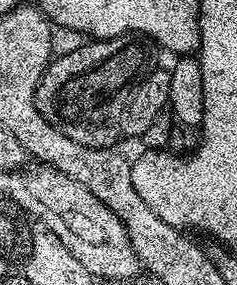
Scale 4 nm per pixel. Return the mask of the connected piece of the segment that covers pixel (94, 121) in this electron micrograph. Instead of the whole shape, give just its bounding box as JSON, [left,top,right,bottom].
[34,35,142,148]

